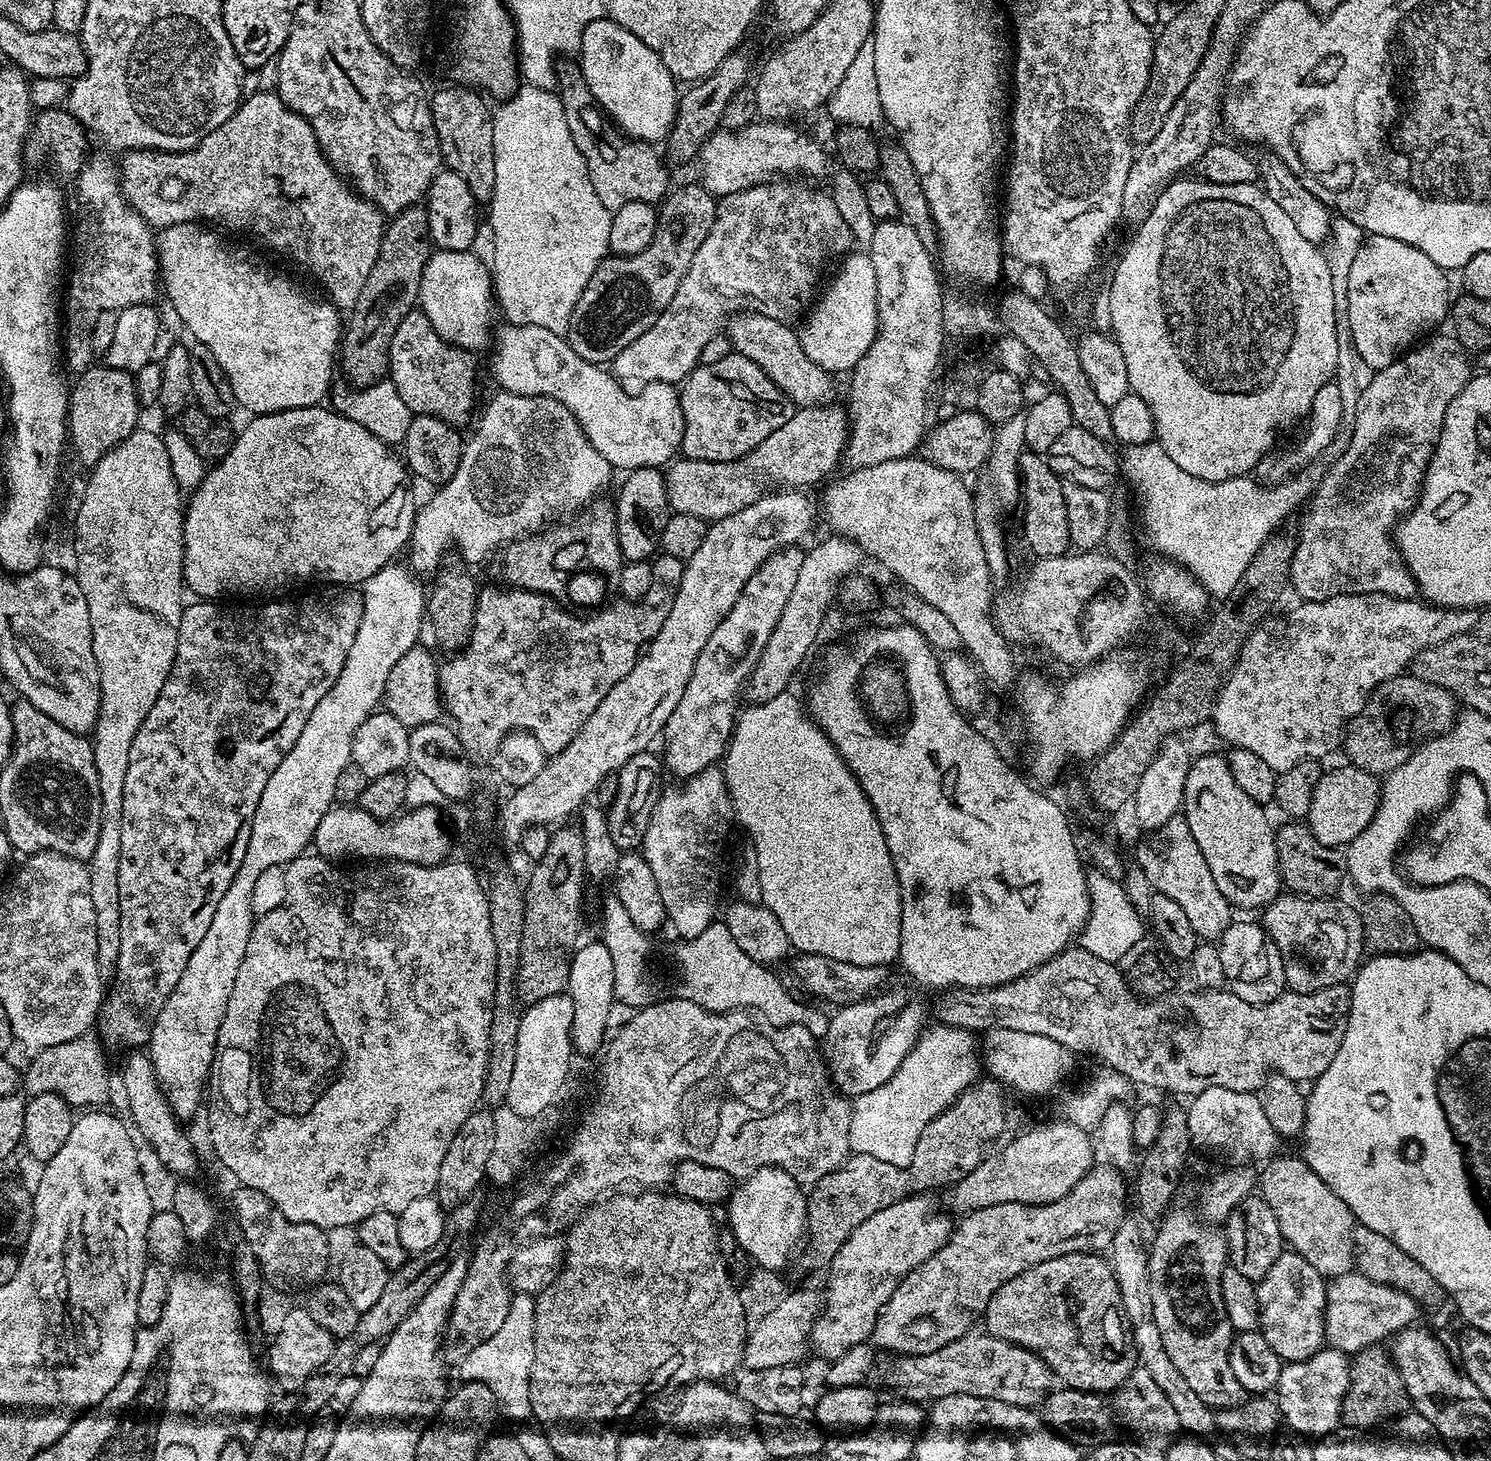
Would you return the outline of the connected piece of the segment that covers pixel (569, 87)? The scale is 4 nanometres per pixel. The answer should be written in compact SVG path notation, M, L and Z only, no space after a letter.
M561 63L556 70L556 83L566 114L566 126L570 126L570 134L574 134L574 142L588 167L590 182L594 182L594 194L598 194L602 206L615 210L626 206L626 202L655 205L663 201L670 191L670 183L668 184L668 172L664 169L662 156L660 161L659 154L652 149L655 147L649 141L633 140L632 137L625 136L599 107L592 106L596 104L596 99L580 72L579 63Z

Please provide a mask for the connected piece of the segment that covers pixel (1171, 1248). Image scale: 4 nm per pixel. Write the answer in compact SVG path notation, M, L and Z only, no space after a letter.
M1175 1208L1167 1213L1166 1219L1159 1225L1161 1228L1157 1230L1156 1237L1150 1240L1148 1266L1154 1322L1158 1322L1158 1335L1162 1337L1162 1346L1166 1346L1170 1362L1174 1362L1182 1378L1190 1382L1191 1388L1198 1393L1198 1398L1202 1398L1202 1402L1209 1404L1213 1410L1233 1408L1244 1403L1246 1393L1242 1382L1234 1378L1234 1370L1230 1367L1230 1346L1234 1331L1223 1292L1223 1272L1230 1264L1228 1241L1223 1231L1207 1222L1201 1222L1195 1215L1192 1217L1184 1208Z

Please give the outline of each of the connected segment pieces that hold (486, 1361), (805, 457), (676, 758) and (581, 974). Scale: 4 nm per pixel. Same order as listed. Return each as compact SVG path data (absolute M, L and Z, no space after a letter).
M516 1292L510 1302L510 1311L507 1312L502 1327L482 1346L474 1346L470 1354L466 1354L464 1360L459 1361L458 1368L464 1375L465 1381L473 1380L490 1386L498 1405L498 1412L501 1417L506 1416L510 1420L524 1420L532 1416L532 1403L530 1402L530 1370L534 1366L534 1310L536 1309L536 1296L527 1292Z
M836 402L797 407L792 416L760 443L753 452L730 462L676 458L666 472L668 503L677 512L689 512L705 522L738 514L759 500L770 484L800 490L828 475L839 463L848 447L850 417Z
M796 546L770 554L738 594L730 614L726 614L726 618L714 626L714 634L706 638L706 646L702 646L702 654L698 654L694 662L690 682L686 682L682 699L674 706L674 714L670 714L662 733L662 764L667 771L669 768L680 776L676 778L693 776L713 767L723 757L736 726L736 699L745 691L766 642L770 642L770 634L778 628L778 618L786 612L786 602L790 602L790 594L794 594L803 557L804 552Z
M595 942L588 948L588 952L577 950L572 956L570 966L570 978L566 994L574 1002L574 1022L572 1023L572 1046L577 1053L584 1056L592 1056L596 1051L599 1053L605 1047L606 1035L604 1031L608 1028L608 1019L612 1016L612 1004L614 1005L614 962L610 962L610 954L605 952L603 943Z

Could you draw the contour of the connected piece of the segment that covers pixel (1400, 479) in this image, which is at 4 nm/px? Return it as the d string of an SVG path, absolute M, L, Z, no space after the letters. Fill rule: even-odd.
M1453 334L1436 335L1429 335L1423 342L1409 348L1390 366L1375 369L1370 386L1362 390L1358 414L1354 418L1354 438L1350 438L1350 446L1346 446L1342 458L1331 464L1307 501L1304 517L1300 520L1300 532L1295 533L1296 549L1288 579L1291 591L1296 591L1301 601L1335 596L1393 596L1399 600L1411 600L1417 595L1417 582L1408 575L1408 566L1396 549L1393 532L1420 497L1424 475L1436 449L1450 402L1462 394L1474 375L1468 361L1470 352L1462 342Z

